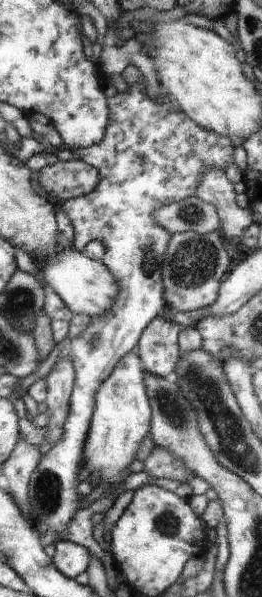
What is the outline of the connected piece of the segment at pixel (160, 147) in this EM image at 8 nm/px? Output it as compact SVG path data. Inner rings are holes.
M141 82L129 84L123 92L117 92L108 98L108 120L105 135L95 145L74 149L74 159L92 165L99 174L98 184L88 194L71 198L61 204L67 213L74 229L72 249L83 252L90 241L99 241L104 247L100 259L111 275L120 285L120 295L114 301L110 312L90 319L90 324L72 341L71 356L75 370L75 380L70 395L70 412L67 416L61 441L53 448L44 449L41 461L31 474L28 485L28 505L35 517L35 523L42 526L43 531L52 529L57 533L71 525L70 521L77 508L81 507L82 497L78 494L79 465L83 462L85 438L93 413L94 395L99 386L108 378L125 355L135 349L138 339L149 322L167 308L164 300L162 282L162 263L170 242L169 233L154 218L158 209L173 202L195 196L200 181L209 170L224 171L234 162L235 146L230 138L220 136L199 127L179 107L177 101L171 99L167 104L155 104L146 92L146 84Z

